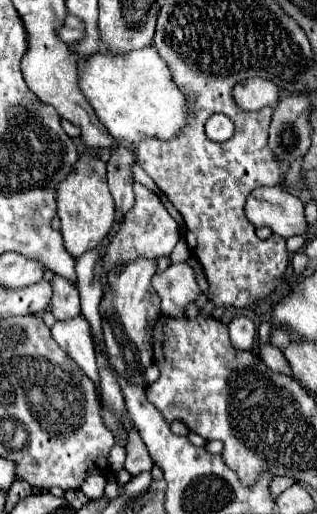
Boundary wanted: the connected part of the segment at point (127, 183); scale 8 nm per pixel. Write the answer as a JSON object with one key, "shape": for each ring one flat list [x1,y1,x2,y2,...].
{"shape":[[115,147,111,151,111,157,107,161,107,179,109,179,109,191,115,199,115,223,121,221,121,217,133,207,133,177,129,167,135,163,133,153,127,147]]}

